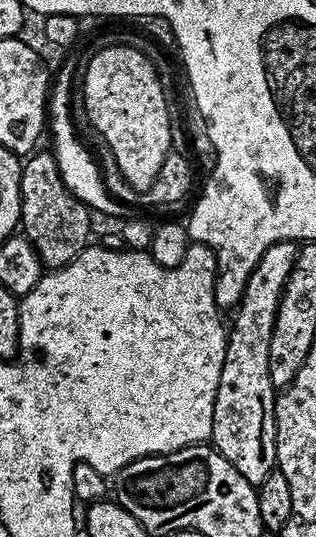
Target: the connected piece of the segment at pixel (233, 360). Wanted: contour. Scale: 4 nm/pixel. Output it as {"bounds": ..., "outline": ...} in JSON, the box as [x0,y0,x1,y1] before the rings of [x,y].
{"bounds":[210,240,298,488],"outline":[[[294,240],[272,244],[252,268],[233,311],[234,323],[228,326],[224,368],[220,368],[220,384],[216,388],[210,433],[212,445],[240,476],[244,476],[244,480],[248,480],[248,484],[256,488],[276,469],[276,387],[272,384],[268,356],[272,352],[278,309],[284,300],[282,293],[290,282],[290,273],[298,258],[298,246]]]}

